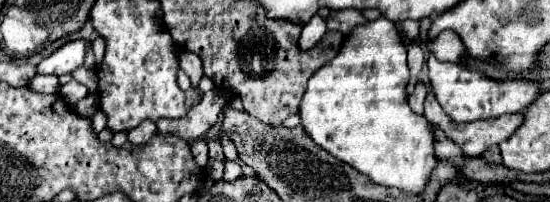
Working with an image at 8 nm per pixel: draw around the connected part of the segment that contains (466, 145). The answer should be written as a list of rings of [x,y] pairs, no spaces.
[[[433,92],[427,94],[423,114],[427,120],[431,120],[431,124],[437,124],[445,136],[453,140],[469,158],[477,158],[483,154],[483,150],[501,144],[523,124],[521,114],[505,114],[499,118],[457,124],[443,112],[443,108],[439,108]]]

